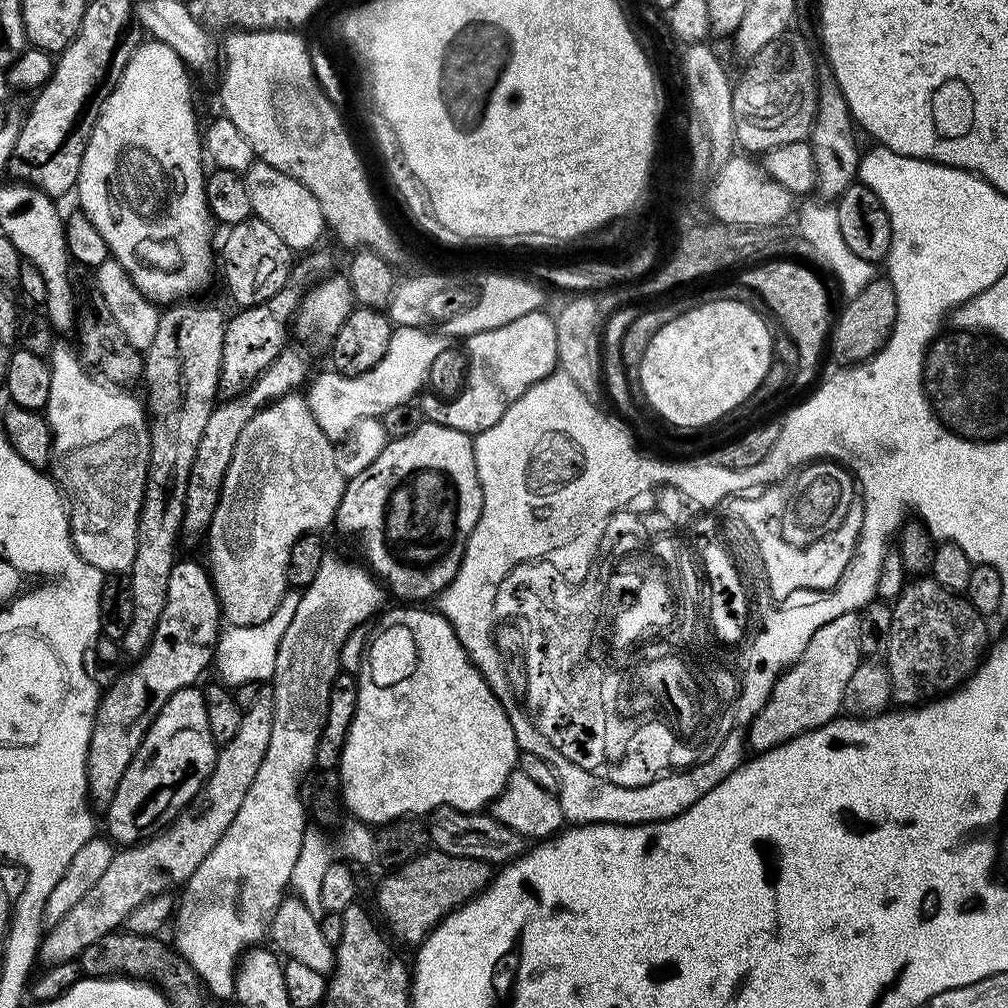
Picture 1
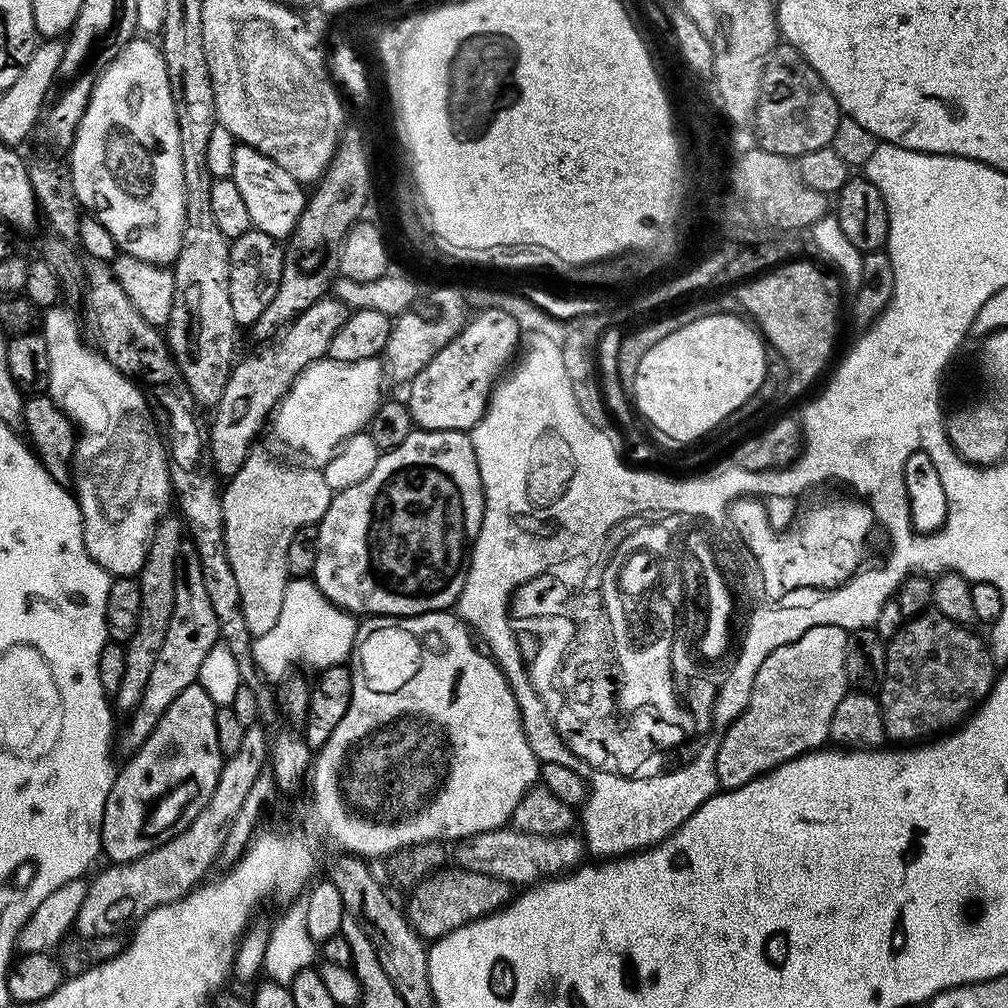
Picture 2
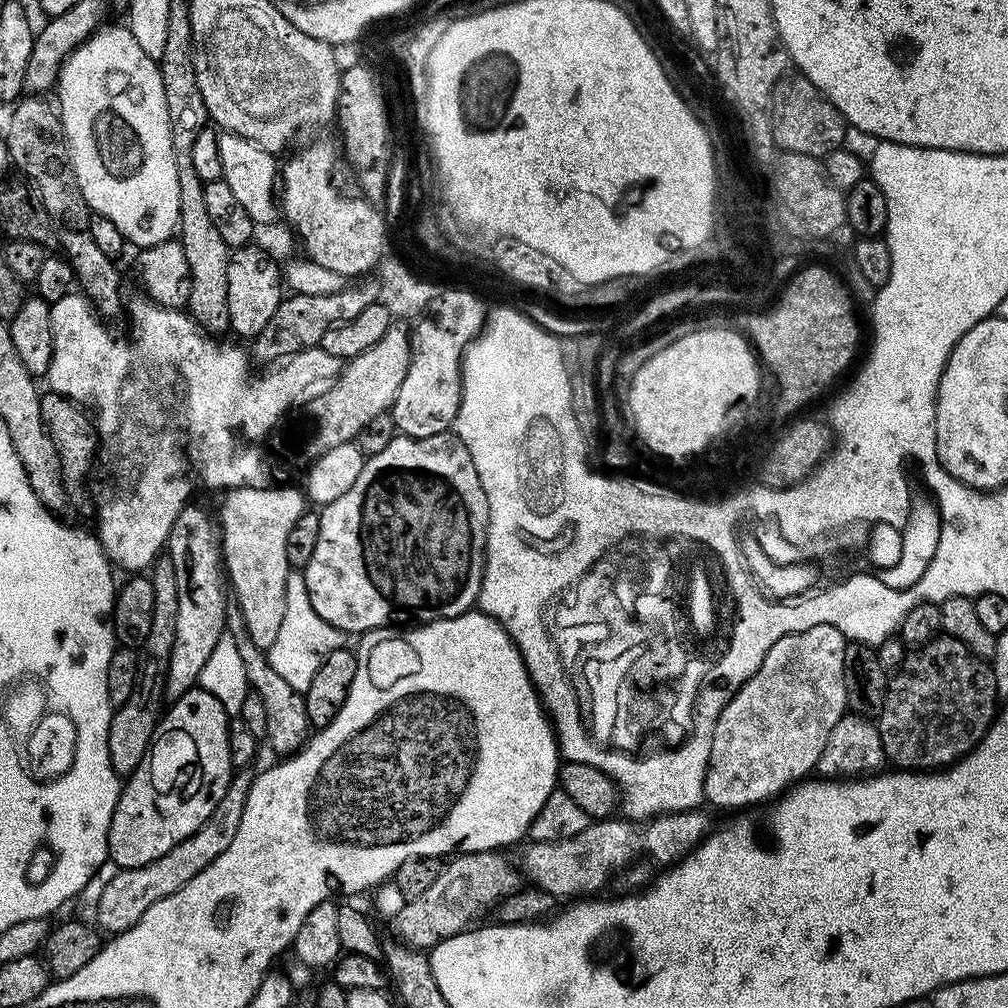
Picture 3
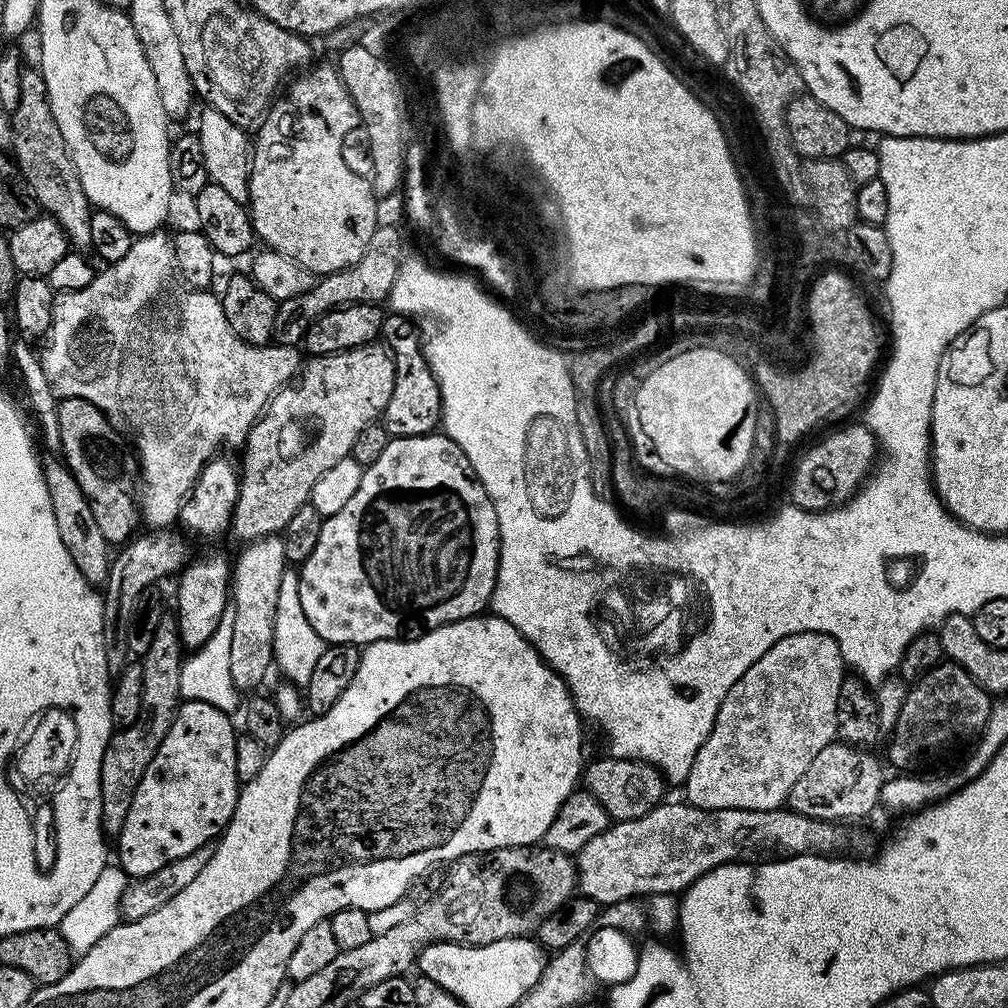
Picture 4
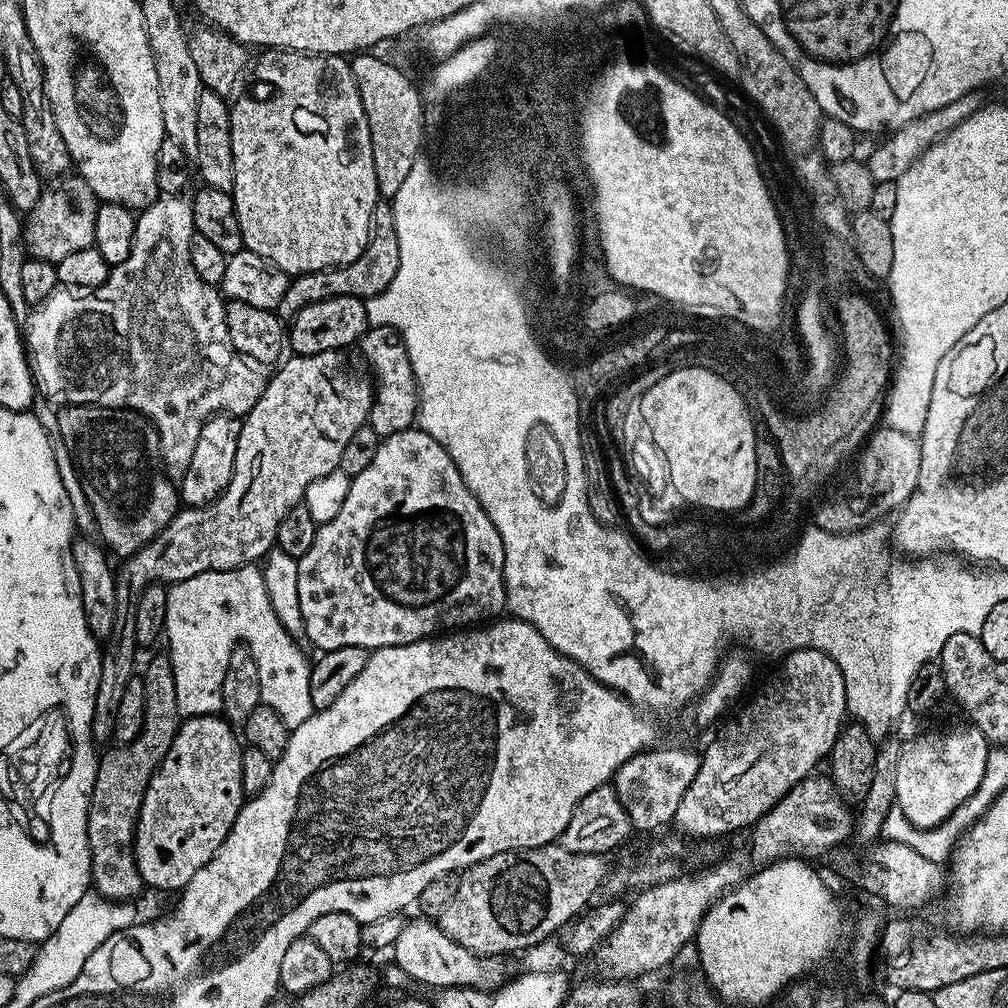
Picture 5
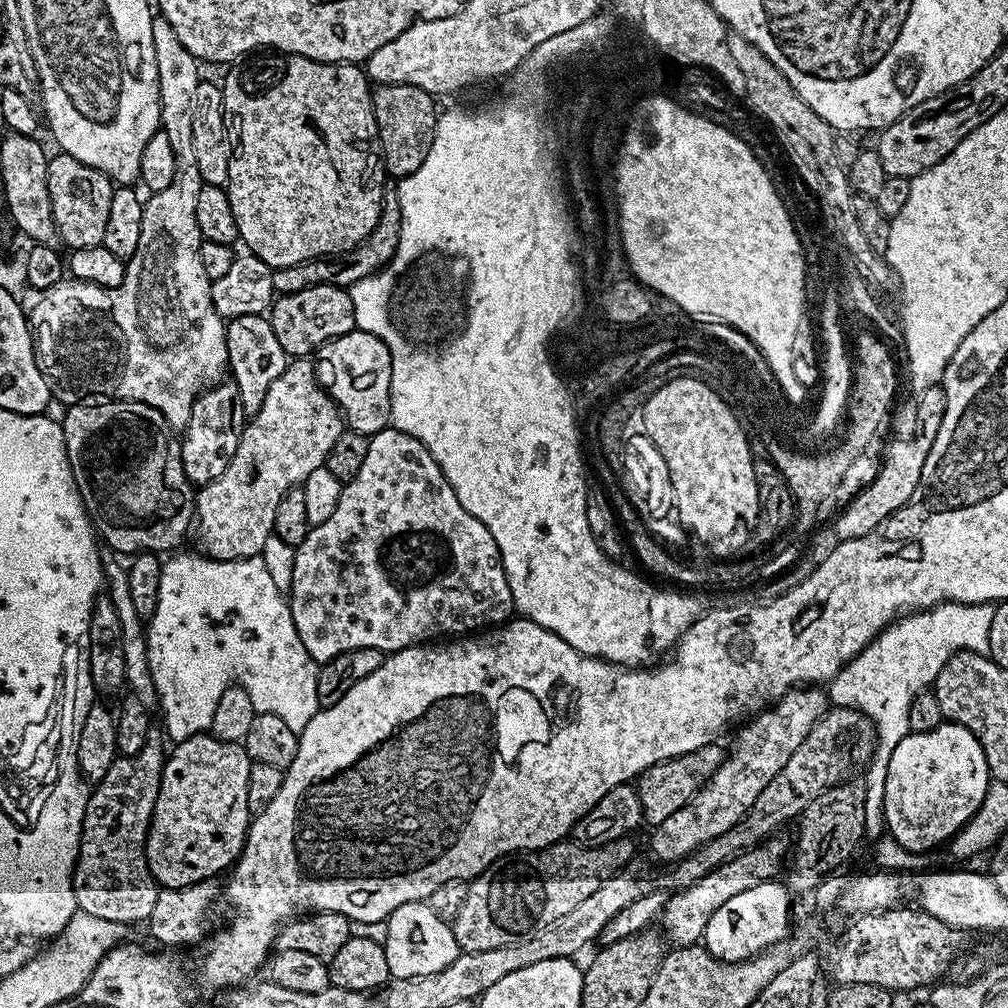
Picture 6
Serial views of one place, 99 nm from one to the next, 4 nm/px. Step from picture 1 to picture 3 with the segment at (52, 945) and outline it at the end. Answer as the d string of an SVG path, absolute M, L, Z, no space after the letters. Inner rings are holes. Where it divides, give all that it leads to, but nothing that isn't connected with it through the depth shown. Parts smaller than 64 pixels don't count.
M240 770L233 775L226 794L222 794L222 802L214 806L214 814L210 814L210 818L206 818L206 822L198 826L198 830L194 830L190 838L178 842L174 850L146 866L119 869L107 883L95 908L95 923L105 933L108 931L108 934L119 934L134 926L140 921L142 914L146 914L146 910L154 906L154 902L182 890L182 886L186 886L190 878L202 874L202 870L206 870L206 866L210 866L210 862L214 862L214 858L218 858L218 854L222 854L222 850L226 850L226 846L234 842L234 833L238 831L238 822L242 822L242 810L246 806L248 791L254 779L253 773L250 773L248 770Z

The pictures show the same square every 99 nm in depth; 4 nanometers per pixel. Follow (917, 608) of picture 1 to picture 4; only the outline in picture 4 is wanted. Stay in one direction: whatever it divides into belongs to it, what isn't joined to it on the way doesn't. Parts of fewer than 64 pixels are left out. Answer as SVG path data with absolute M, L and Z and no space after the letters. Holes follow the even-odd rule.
M951 662L937 664L909 687L902 714L898 714L898 722L887 737L887 763L892 763L896 770L916 770L921 767L919 764L923 762L924 756L931 752L944 752L947 748L956 748L959 744L966 743L967 740L975 741L990 718L993 703L993 697L962 666Z

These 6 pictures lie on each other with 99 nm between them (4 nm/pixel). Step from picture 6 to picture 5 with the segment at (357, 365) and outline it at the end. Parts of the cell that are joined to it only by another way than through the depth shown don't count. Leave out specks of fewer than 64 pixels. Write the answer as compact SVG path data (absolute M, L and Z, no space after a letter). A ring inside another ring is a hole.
M386 326L369 327L368 331L360 337L358 348L364 351L376 383L370 427L382 438L405 432L407 428L413 427L418 420L420 394L416 391L416 379L414 370L410 366L410 358L406 354L406 346L401 342L398 333Z

